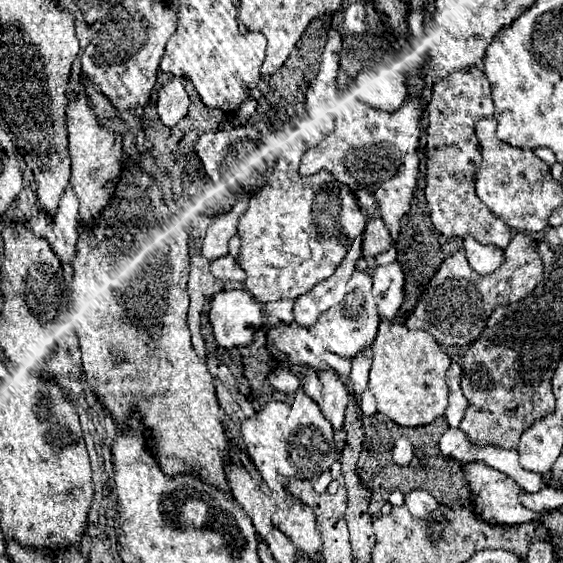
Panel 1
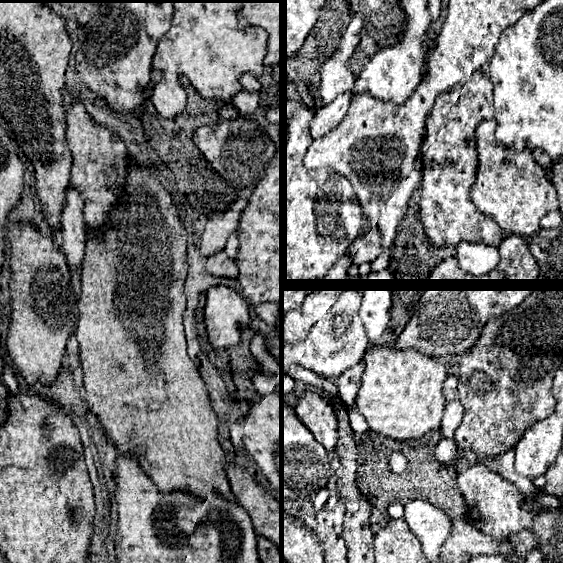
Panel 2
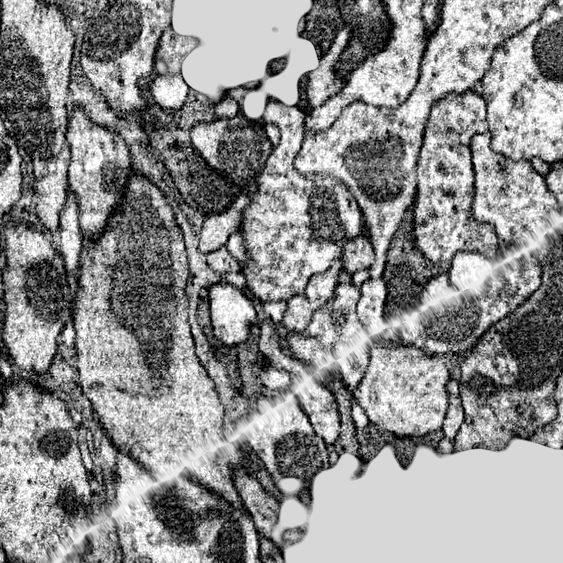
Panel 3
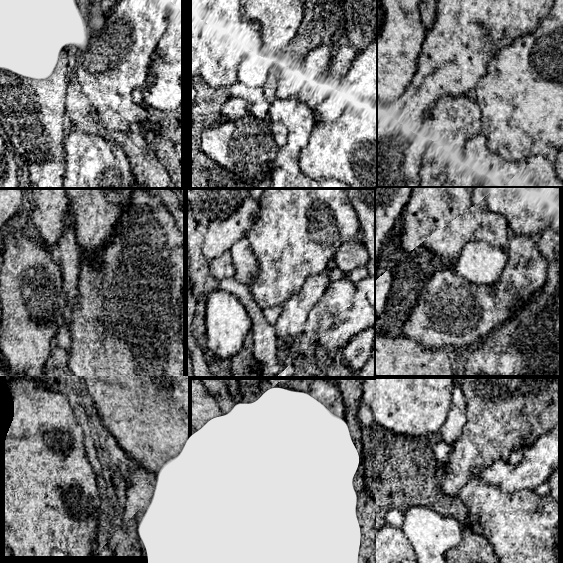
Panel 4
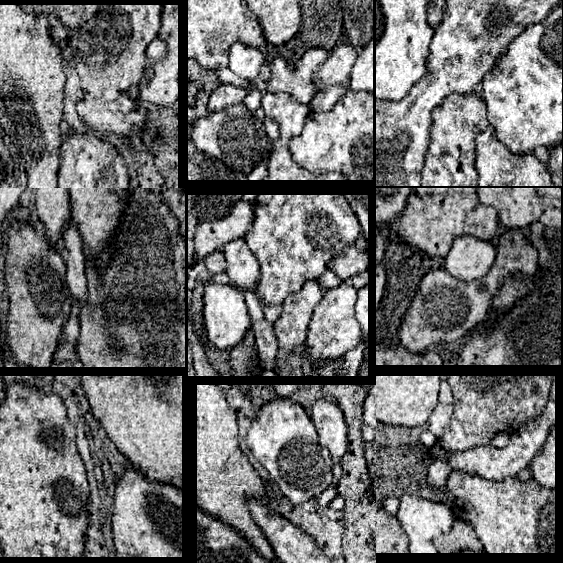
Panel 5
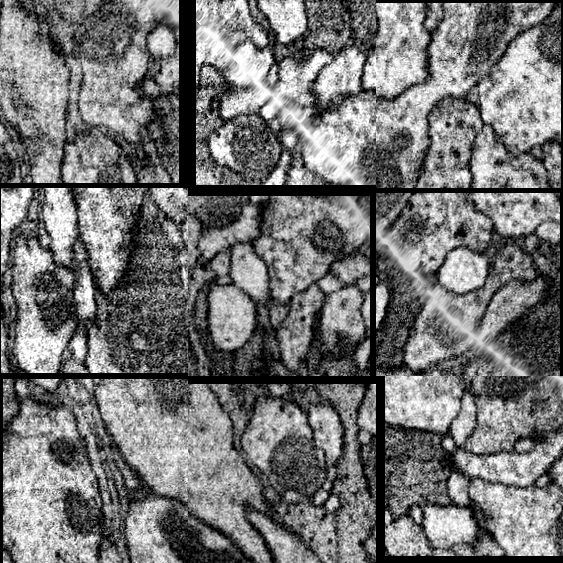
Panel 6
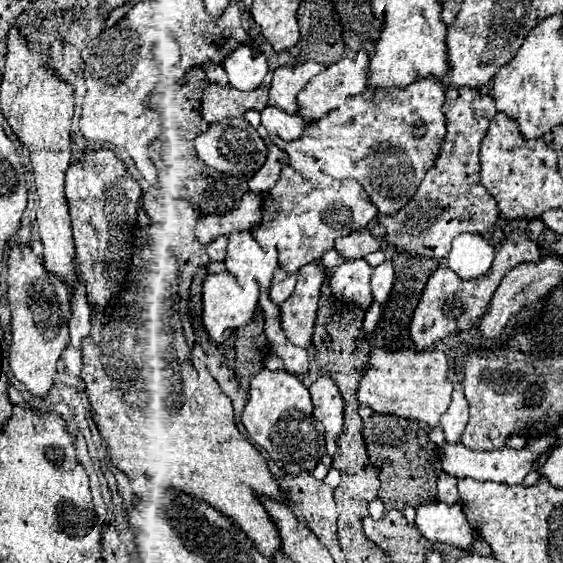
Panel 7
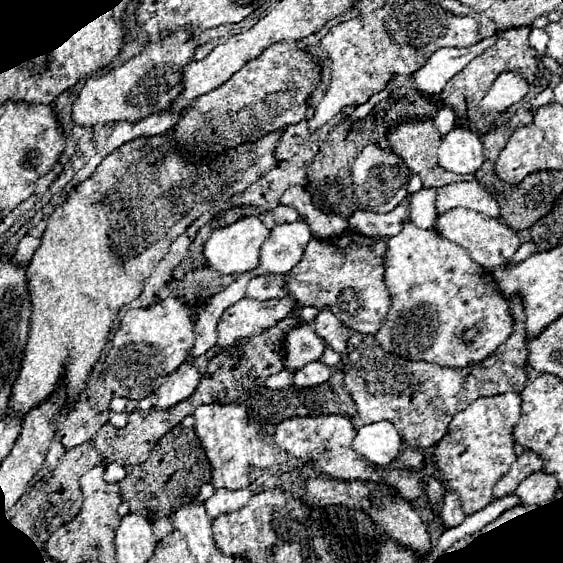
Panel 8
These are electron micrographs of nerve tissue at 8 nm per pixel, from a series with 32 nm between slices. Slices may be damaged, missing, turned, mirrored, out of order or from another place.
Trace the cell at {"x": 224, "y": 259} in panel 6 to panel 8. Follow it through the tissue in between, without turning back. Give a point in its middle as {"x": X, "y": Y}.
{"x": 284, "y": 216}

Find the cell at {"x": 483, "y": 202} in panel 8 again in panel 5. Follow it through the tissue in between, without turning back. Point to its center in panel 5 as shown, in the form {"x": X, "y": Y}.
{"x": 298, "y": 83}

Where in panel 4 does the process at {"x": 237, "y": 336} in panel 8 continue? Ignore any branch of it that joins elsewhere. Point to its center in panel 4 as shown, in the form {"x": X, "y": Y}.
{"x": 291, "y": 322}

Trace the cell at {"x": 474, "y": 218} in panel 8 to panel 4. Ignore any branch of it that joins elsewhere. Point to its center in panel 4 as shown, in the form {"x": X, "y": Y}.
{"x": 344, "y": 58}

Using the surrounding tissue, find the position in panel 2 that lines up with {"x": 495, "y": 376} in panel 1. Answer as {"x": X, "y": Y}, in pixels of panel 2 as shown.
{"x": 494, "y": 379}

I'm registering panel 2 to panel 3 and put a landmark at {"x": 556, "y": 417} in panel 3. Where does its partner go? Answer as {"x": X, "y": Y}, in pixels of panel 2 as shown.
{"x": 554, "y": 411}

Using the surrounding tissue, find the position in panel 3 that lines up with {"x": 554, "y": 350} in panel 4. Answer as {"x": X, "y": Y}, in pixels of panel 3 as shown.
{"x": 549, "y": 350}

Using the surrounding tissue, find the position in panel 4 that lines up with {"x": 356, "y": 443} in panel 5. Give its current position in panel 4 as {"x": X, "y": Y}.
{"x": 355, "y": 429}

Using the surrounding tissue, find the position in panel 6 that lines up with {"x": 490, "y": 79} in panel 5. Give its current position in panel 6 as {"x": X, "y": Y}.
{"x": 485, "y": 81}

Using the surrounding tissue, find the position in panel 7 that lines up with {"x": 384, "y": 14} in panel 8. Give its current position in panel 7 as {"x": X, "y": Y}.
{"x": 91, "y": 82}

